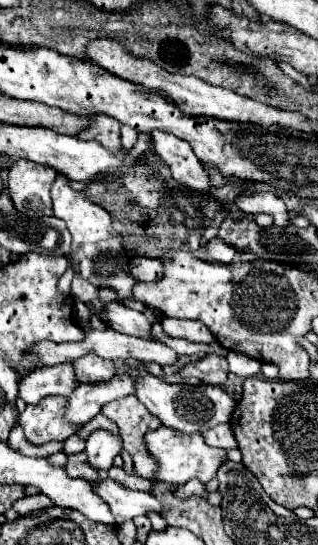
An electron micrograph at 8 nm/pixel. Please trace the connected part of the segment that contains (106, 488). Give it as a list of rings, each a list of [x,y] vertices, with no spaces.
[[[109,477],[103,479],[99,485],[95,485],[95,491],[105,499],[105,503],[111,507],[111,513],[117,517],[119,523],[135,519],[139,515],[149,515],[151,511],[155,513],[163,511],[161,501],[155,499],[151,493],[127,489],[111,481]]]

